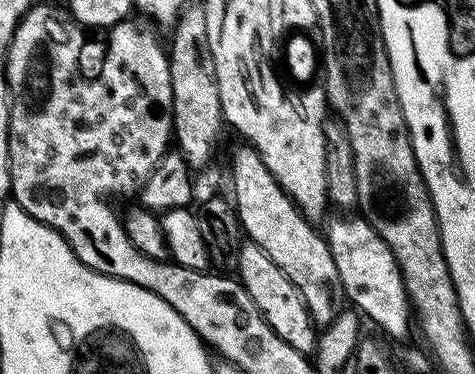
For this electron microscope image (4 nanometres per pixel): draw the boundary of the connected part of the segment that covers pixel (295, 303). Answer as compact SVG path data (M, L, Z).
M250 241L240 246L236 261L239 267L238 278L266 318L267 324L291 348L306 355L312 354L316 350L316 328L299 290L285 277L284 271L259 246Z

